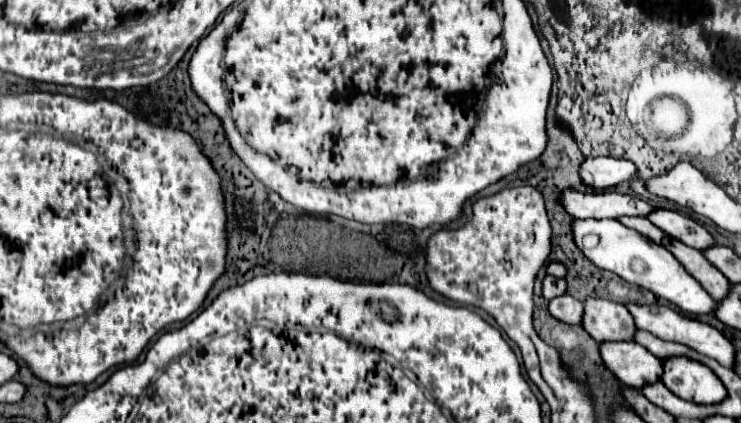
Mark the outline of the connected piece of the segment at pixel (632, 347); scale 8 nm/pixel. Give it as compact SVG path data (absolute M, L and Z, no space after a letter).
M603 343L601 355L605 365L633 389L643 389L661 379L663 361L639 343Z

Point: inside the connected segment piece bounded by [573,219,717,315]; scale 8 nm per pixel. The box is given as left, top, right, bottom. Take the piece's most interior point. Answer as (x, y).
(611, 246)

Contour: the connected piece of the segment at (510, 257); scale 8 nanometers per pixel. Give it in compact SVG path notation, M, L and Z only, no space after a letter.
M511 187L473 203L473 217L457 229L441 229L427 243L427 277L435 291L461 303L487 311L499 327L523 349L527 345L533 315L533 285L539 269L551 255L551 223L543 195L535 187Z

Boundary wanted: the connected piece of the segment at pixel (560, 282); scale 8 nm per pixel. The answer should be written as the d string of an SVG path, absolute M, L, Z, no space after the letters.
M547 275L547 277L543 279L543 295L545 295L547 301L551 301L551 299L555 299L555 297L561 297L561 295L565 295L565 293L567 293L567 283L565 283L565 279L557 279L557 277L553 277L553 275Z

